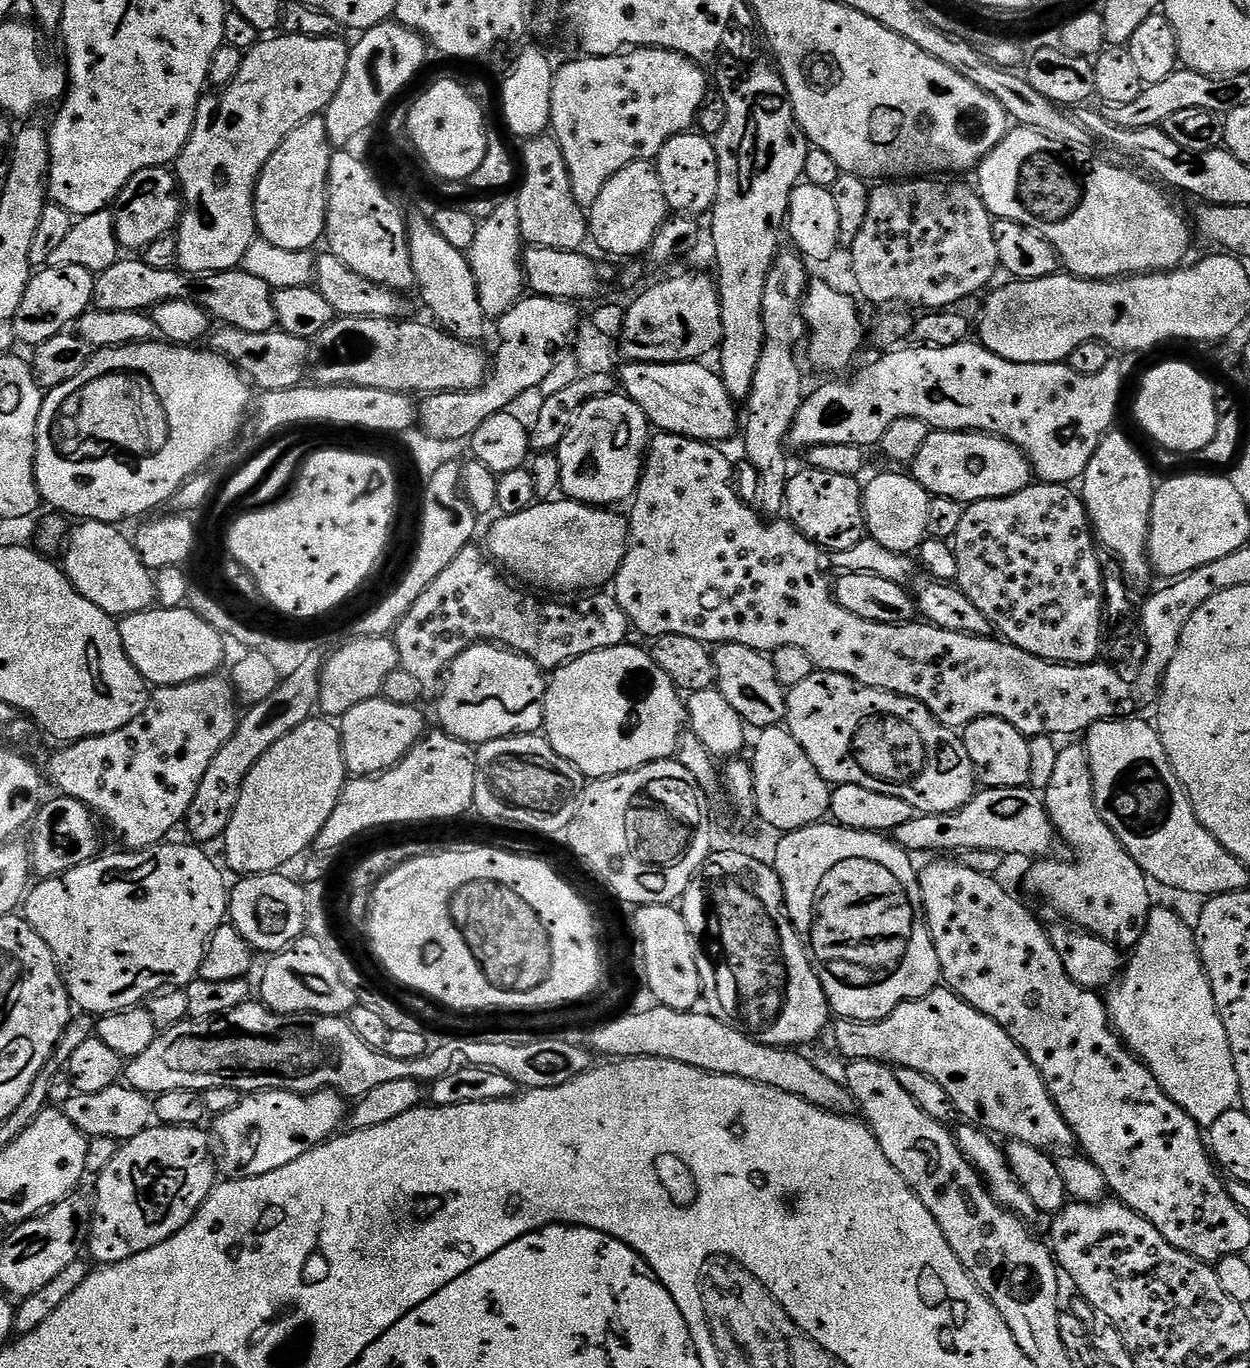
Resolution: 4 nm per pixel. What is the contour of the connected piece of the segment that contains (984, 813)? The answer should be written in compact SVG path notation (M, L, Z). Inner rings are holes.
M981 787L966 806L956 812L916 815L906 826L898 826L894 839L905 852L936 852L932 854L956 854L990 850L1005 857L1032 856L1044 858L1049 855L1052 843L1057 843L1056 827L1044 805L1041 793L1031 787L985 788Z

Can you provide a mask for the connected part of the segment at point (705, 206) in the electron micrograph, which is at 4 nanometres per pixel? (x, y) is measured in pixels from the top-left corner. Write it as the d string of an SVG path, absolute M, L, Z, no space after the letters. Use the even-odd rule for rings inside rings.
M696 130L680 132L674 138L662 146L662 150L656 156L655 161L656 173L662 182L662 194L666 194L666 202L673 213L700 218L700 215L711 213L716 195L718 194L718 154L716 145L711 139L699 136Z

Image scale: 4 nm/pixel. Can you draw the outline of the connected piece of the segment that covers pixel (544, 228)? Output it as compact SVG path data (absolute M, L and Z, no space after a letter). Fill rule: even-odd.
M545 134L525 139L524 160L522 156L522 172L519 181L520 193L514 196L518 206L518 222L520 235L529 245L554 250L574 252L583 249L589 239L588 217L585 209L574 198L574 190L570 186L570 174L566 170L566 158L562 158L562 146L555 135Z

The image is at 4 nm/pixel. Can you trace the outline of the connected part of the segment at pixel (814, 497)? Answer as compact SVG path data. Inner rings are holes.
M801 467L801 472L793 471L786 490L787 519L791 520L801 534L810 538L819 548L829 553L851 550L868 536L864 517L864 489L855 476L830 474L827 470Z

